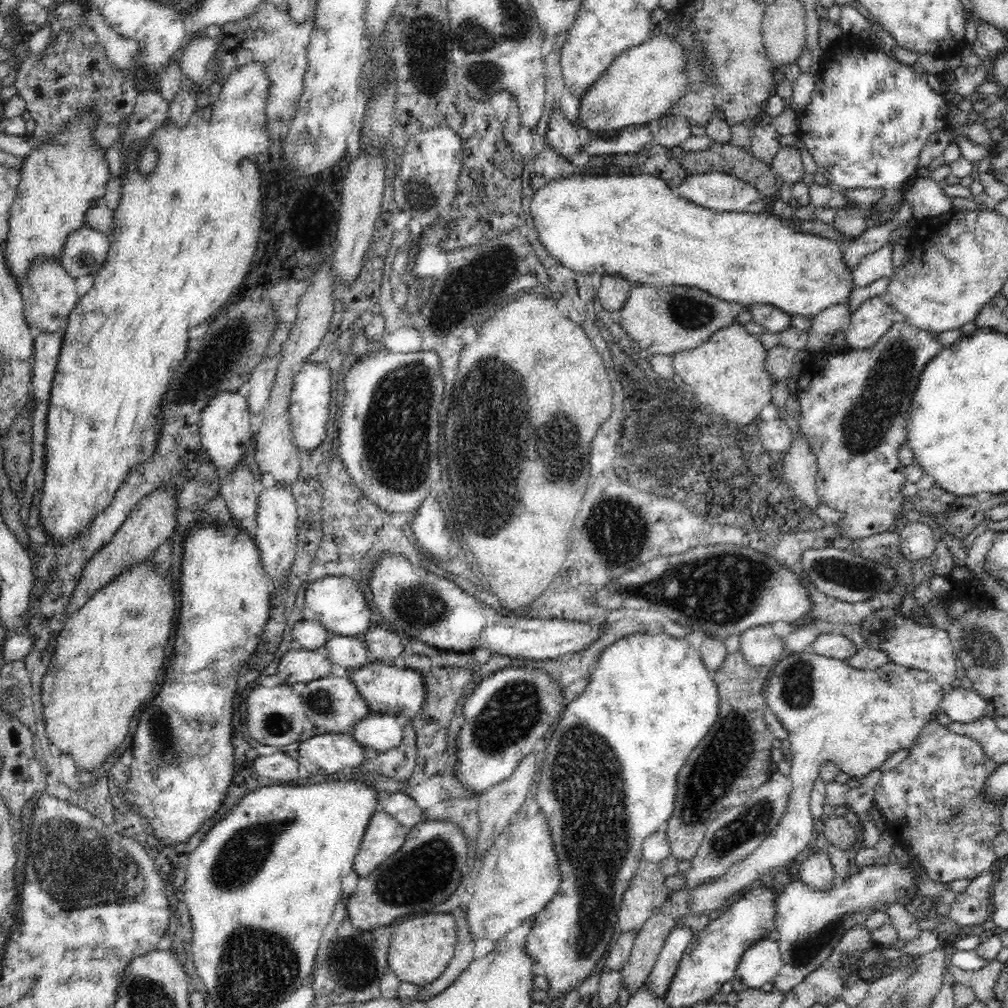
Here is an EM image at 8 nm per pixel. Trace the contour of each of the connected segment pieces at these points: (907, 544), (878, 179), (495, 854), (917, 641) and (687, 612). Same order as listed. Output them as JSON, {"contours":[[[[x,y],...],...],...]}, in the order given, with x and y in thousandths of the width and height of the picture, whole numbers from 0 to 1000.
{"contours":[[[[900,517],[892,524],[894,552],[911,558],[924,553],[929,544],[930,534],[923,521],[911,517]]],[[[831,48],[829,50],[829,54],[823,54],[821,58],[819,58],[819,62],[817,62],[817,69],[814,70],[815,75],[810,81],[810,86],[806,91],[806,95],[804,99],[804,103],[800,105],[800,108],[795,112],[794,115],[794,125],[793,125],[793,139],[800,143],[800,148],[806,153],[807,158],[809,159],[811,170],[815,171],[817,175],[822,179],[830,187],[841,187],[841,188],[847,188],[847,187],[875,187],[877,188],[877,194],[873,197],[869,202],[867,208],[865,208],[865,220],[867,222],[871,222],[871,219],[874,218],[874,213],[876,212],[876,207],[880,205],[893,205],[897,198],[898,193],[895,192],[893,187],[895,185],[901,185],[901,182],[904,182],[905,178],[910,176],[909,171],[911,170],[911,155],[913,155],[913,151],[916,151],[916,147],[921,141],[921,137],[925,135],[925,133],[931,130],[938,130],[940,127],[940,97],[931,93],[925,85],[921,82],[921,79],[918,75],[907,69],[904,65],[899,63],[895,63],[889,59],[889,56],[884,56],[873,48],[867,48],[865,50],[859,50],[859,52],[853,52],[848,50],[847,48]]],[[[540,807],[509,813],[478,849],[473,861],[469,886],[462,899],[468,931],[493,934],[528,910],[548,893],[557,876],[555,853],[548,834],[548,823]]],[[[891,602],[867,605],[854,620],[858,641],[880,647],[882,655],[893,661],[920,667],[937,683],[949,679],[953,664],[948,656],[947,643],[941,629],[925,620],[915,621],[903,613],[895,612],[898,611],[895,611]]],[[[714,540],[714,542],[692,542],[692,544],[687,544],[675,552],[657,552],[647,556],[646,558],[635,560],[632,563],[625,565],[625,567],[619,567],[613,575],[607,575],[603,579],[599,579],[597,583],[591,585],[591,588],[588,589],[588,595],[591,595],[591,598],[601,605],[611,605],[617,602],[619,603],[629,603],[630,605],[646,605],[646,606],[657,606],[660,608],[661,614],[665,614],[674,620],[681,621],[685,625],[692,625],[694,627],[702,627],[703,631],[707,633],[714,633],[717,637],[724,631],[736,631],[740,625],[750,623],[752,621],[760,621],[761,619],[767,619],[772,616],[783,618],[784,620],[789,620],[792,615],[796,615],[798,611],[804,611],[804,606],[806,604],[806,594],[800,586],[800,581],[798,581],[799,574],[796,570],[790,570],[786,568],[786,565],[780,563],[776,560],[772,560],[770,556],[764,556],[762,552],[758,550],[752,550],[744,544],[734,544],[732,540],[726,542],[726,540]]]]}

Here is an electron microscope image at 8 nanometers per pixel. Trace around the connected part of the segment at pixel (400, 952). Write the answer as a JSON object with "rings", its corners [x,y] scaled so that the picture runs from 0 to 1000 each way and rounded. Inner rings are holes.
{"rings":[[[421,906],[389,919],[384,948],[386,959],[398,974],[410,974],[415,979],[431,974],[444,958],[453,937],[453,919],[448,906]]]}

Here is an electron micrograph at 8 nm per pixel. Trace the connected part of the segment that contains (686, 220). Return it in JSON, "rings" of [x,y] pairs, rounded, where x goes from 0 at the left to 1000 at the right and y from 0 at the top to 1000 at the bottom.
{"rings":[[[565,173],[565,175],[556,175],[556,177],[540,183],[538,187],[534,187],[530,190],[528,200],[526,200],[526,209],[528,209],[528,214],[530,214],[534,238],[542,246],[544,252],[550,254],[550,257],[554,257],[556,262],[563,267],[577,273],[593,272],[597,275],[601,273],[615,273],[629,283],[637,282],[651,286],[664,285],[665,283],[692,285],[710,294],[711,297],[716,297],[723,301],[734,301],[741,306],[747,302],[764,302],[774,307],[774,309],[782,311],[784,313],[796,312],[796,313],[806,315],[819,308],[819,306],[823,306],[826,302],[837,299],[842,300],[841,295],[847,288],[845,286],[845,266],[840,265],[840,260],[838,260],[836,255],[837,244],[828,238],[790,229],[783,220],[767,213],[764,209],[756,212],[746,212],[738,210],[708,210],[702,206],[696,206],[684,198],[678,197],[669,188],[663,185],[662,181],[646,173],[629,173],[625,175],[622,173],[605,173],[605,175]]]}

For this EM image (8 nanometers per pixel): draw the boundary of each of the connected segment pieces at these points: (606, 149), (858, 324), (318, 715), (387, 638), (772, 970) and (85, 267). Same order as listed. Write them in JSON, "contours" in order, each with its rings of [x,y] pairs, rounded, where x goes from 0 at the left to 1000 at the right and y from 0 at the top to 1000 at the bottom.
{"contours":[[[[642,124],[631,126],[621,126],[615,129],[613,133],[608,133],[607,136],[591,136],[587,137],[582,145],[578,145],[578,150],[581,150],[585,155],[595,153],[613,154],[631,153],[637,147],[642,146],[646,141],[647,131]]],[[[869,294],[857,299],[847,311],[839,328],[841,347],[858,347],[866,341],[892,316],[891,310],[881,297]]],[[[325,670],[309,675],[305,677],[299,692],[301,697],[304,698],[305,714],[310,714],[310,718],[317,724],[316,728],[348,728],[353,718],[369,706],[365,702],[363,694],[357,689],[355,683],[350,680],[345,672]]],[[[368,622],[359,629],[363,636],[364,657],[377,656],[389,660],[391,653],[404,648],[393,627],[380,622]]],[[[762,930],[747,937],[734,951],[729,968],[730,980],[753,981],[762,973],[767,973],[776,958],[776,947],[770,934]]],[[[83,221],[67,234],[59,259],[70,275],[94,273],[107,256],[109,242],[102,230]]]]}

